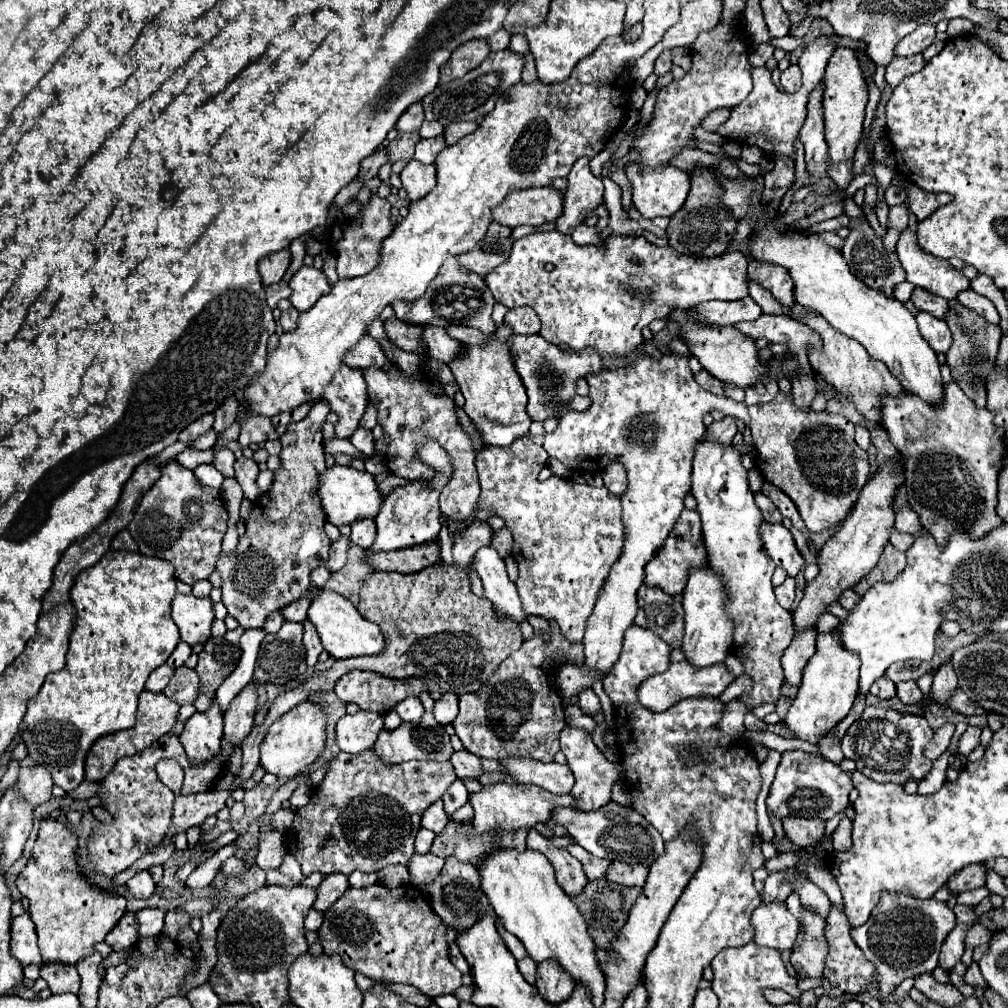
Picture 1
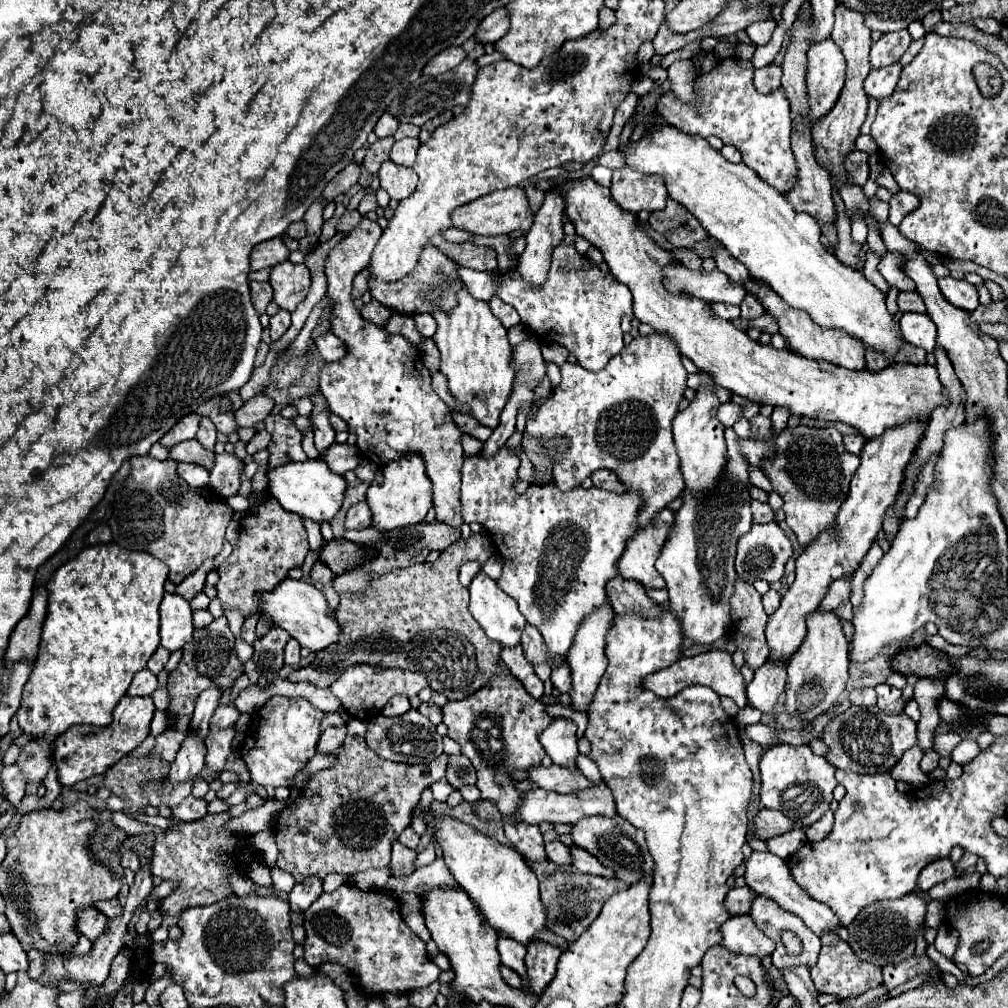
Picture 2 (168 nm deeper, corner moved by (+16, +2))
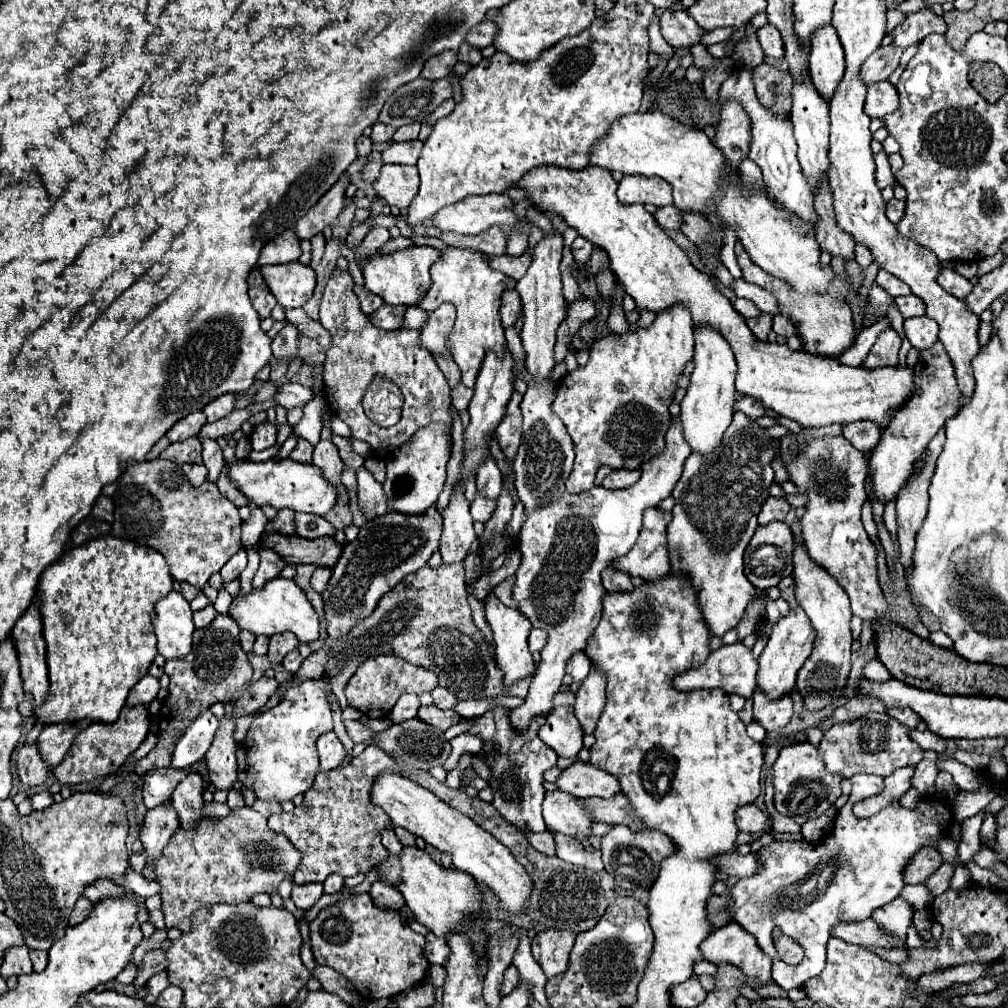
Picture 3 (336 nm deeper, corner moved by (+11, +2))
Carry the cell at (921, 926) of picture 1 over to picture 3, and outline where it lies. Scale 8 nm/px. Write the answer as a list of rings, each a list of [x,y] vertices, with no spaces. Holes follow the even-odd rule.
[[[895,898],[893,902],[877,908],[871,918],[881,926],[885,928],[887,932],[895,934],[901,942],[905,942],[905,936],[907,936],[907,928],[913,920],[913,908],[903,900],[903,898]]]

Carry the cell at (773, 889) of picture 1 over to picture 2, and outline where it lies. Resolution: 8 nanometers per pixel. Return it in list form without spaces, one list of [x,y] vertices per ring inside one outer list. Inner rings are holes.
[[[748,886],[744,888],[732,888],[726,896],[726,908],[732,916],[736,914],[748,914],[750,906],[752,906],[752,898],[756,898],[754,890],[748,890]]]

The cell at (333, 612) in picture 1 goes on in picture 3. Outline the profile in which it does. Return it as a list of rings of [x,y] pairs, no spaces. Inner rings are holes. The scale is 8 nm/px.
[[[285,578],[269,580],[263,588],[259,590],[253,588],[249,594],[233,598],[229,606],[229,616],[237,622],[241,630],[249,630],[255,636],[259,634],[273,636],[277,632],[289,630],[299,638],[299,642],[305,644],[311,644],[319,638],[319,620],[313,606],[309,604],[305,592],[293,580],[285,580]]]

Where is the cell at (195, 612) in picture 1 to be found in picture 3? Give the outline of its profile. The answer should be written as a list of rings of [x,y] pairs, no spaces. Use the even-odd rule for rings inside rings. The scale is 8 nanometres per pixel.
[[[171,592],[155,604],[155,620],[153,628],[157,634],[157,650],[165,660],[177,660],[189,654],[191,650],[191,634],[193,612],[189,602],[181,596],[181,592]]]

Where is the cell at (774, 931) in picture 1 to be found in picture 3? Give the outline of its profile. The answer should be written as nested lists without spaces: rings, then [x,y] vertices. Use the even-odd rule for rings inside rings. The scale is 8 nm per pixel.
[[[729,922],[723,928],[713,930],[699,948],[703,960],[737,966],[745,978],[755,982],[755,986],[771,982],[771,960],[761,952],[757,940],[737,922]]]

